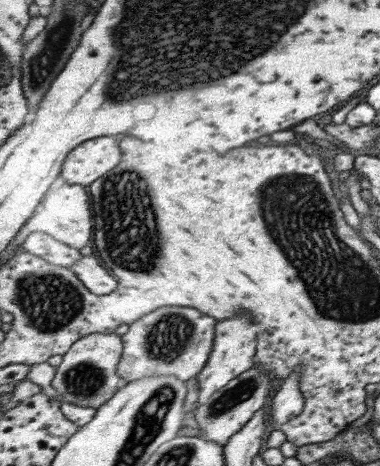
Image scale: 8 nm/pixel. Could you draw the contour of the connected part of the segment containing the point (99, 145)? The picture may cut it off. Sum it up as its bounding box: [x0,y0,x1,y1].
[61,136,123,187]

